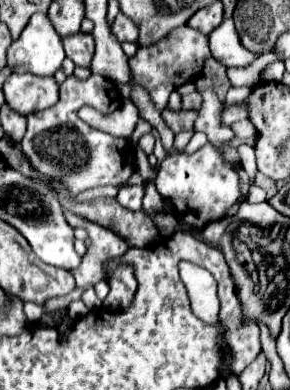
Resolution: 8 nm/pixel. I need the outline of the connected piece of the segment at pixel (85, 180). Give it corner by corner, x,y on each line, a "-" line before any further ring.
92,73
88,79
80,81
72,75
60,85
60,99
56,105
42,109
40,113
30,113
26,117
28,129
20,143
34,169
66,183
72,195
78,195
92,187
122,185
134,173
134,153
130,143
126,143
126,139
98,131
78,119
76,113
82,105
90,105
100,113
112,113
122,105
122,95
118,87
112,85
112,81
106,77

